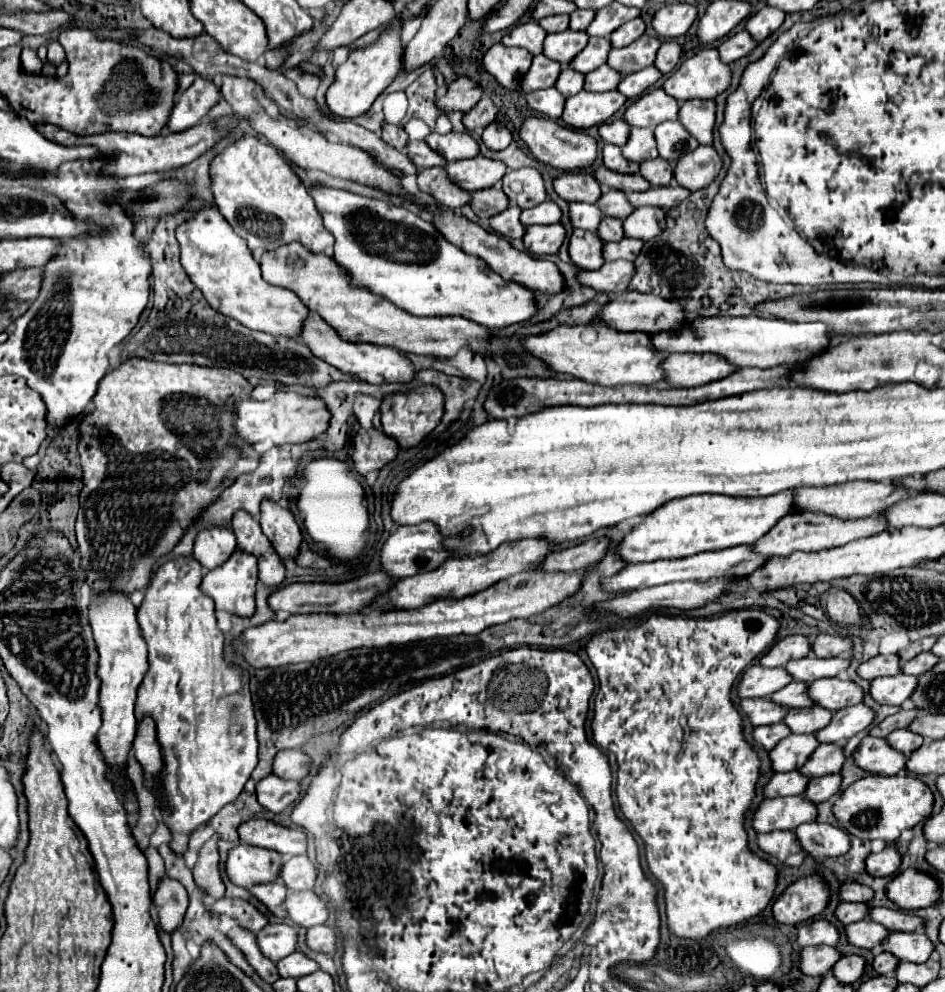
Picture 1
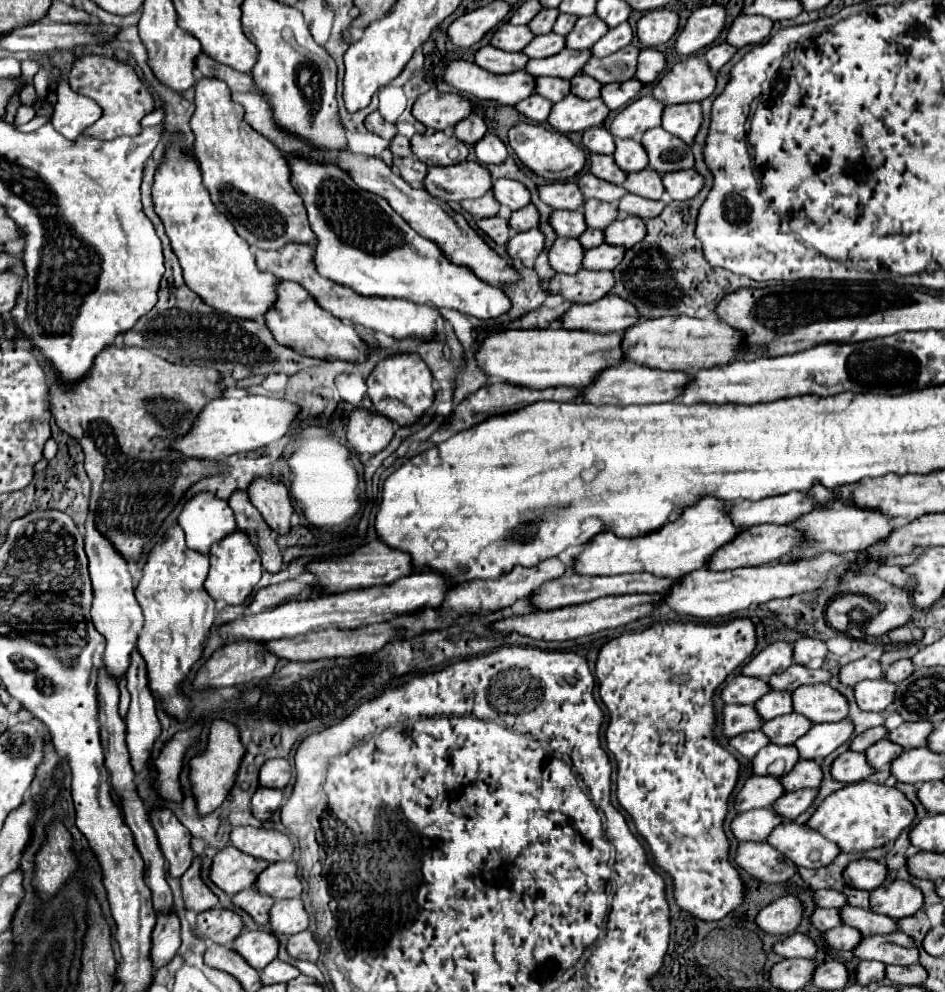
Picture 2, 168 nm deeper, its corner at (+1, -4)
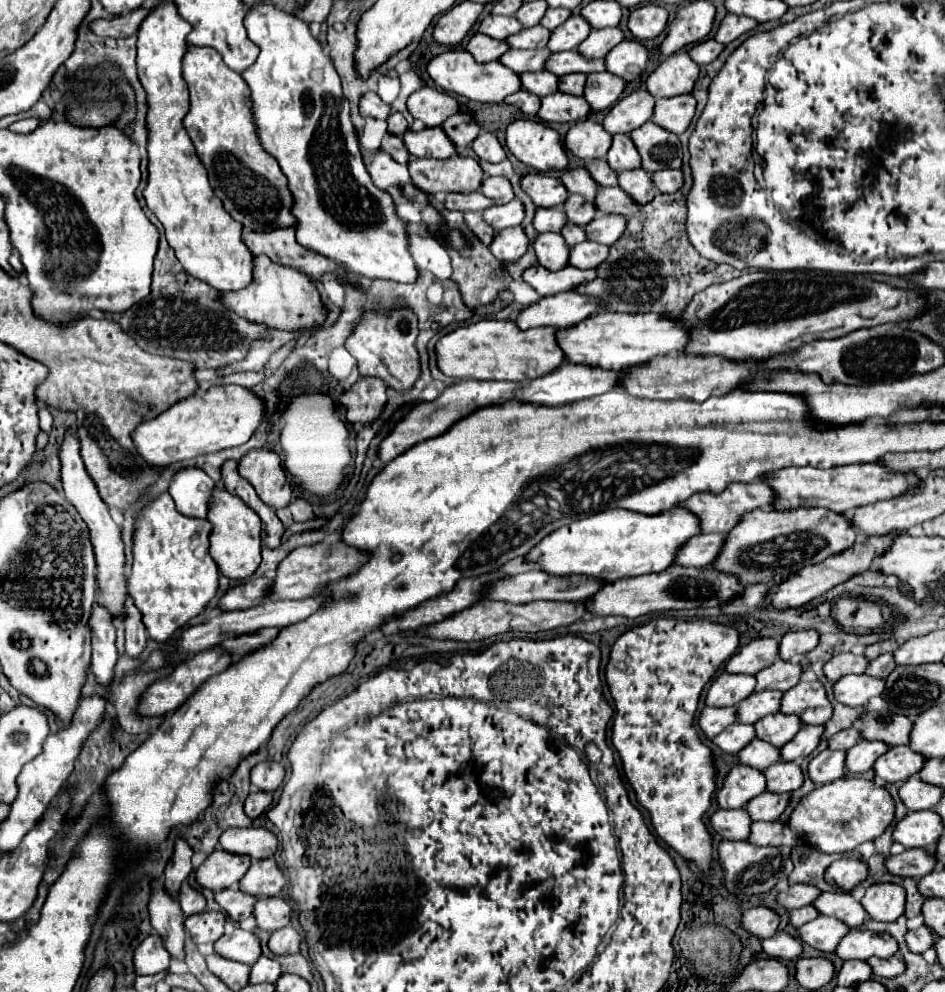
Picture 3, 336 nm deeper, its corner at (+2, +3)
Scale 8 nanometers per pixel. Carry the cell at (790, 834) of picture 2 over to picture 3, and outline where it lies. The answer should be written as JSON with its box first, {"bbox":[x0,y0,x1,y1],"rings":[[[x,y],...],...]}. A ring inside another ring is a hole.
{"bbox":[748,821,798,847],"rings":[[[770,821],[770,823],[752,823],[748,841],[752,845],[768,845],[768,847],[778,847],[778,845],[788,845],[794,847],[798,843],[796,833],[786,823],[780,821]]]}

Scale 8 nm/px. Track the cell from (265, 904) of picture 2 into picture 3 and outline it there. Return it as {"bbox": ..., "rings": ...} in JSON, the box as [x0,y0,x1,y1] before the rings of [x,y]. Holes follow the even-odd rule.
{"bbox":[214,887,256,921],"rings":[[[238,887],[222,889],[222,891],[214,893],[214,899],[222,907],[222,911],[234,921],[242,921],[242,919],[250,917],[252,905],[256,903],[254,897],[248,897],[248,893],[240,893]]]}

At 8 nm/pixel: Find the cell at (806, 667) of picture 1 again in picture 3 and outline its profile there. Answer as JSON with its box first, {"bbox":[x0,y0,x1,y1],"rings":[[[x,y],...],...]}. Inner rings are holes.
{"bbox":[756,659,800,693],"rings":[[[776,659],[772,665],[764,667],[762,671],[756,673],[756,693],[764,691],[764,689],[776,689],[776,691],[788,691],[792,689],[798,679],[800,679],[800,665],[788,663],[788,661],[780,661]]]}

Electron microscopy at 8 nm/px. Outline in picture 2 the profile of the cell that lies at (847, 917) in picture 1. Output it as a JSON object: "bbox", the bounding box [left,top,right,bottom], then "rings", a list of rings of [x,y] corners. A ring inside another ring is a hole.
{"bbox":[811,908,841,932],"rings":[[[817,908],[811,916],[811,922],[817,930],[825,932],[825,930],[831,930],[831,928],[837,928],[841,926],[841,914],[837,908]]]}

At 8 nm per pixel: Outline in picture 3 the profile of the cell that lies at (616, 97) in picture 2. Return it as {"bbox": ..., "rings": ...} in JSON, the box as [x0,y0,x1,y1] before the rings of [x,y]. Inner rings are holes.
{"bbox":[584,71,626,111],"rings":[[[608,71],[588,73],[586,85],[584,85],[584,99],[588,101],[592,111],[602,111],[612,107],[618,101],[624,87],[626,87],[626,81]]]}

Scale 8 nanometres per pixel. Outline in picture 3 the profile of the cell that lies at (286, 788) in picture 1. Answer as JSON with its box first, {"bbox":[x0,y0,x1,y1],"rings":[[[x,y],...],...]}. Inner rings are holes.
{"bbox":[244,791,272,819],"rings":[[[252,791],[244,803],[244,813],[250,819],[256,819],[260,813],[264,813],[272,803],[272,793],[266,791]]]}

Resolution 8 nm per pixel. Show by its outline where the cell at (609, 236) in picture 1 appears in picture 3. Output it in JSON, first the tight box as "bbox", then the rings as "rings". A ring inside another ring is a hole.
{"bbox":[560,223,586,247],"rings":[[[566,223],[566,225],[562,227],[560,235],[564,237],[566,245],[570,245],[570,247],[574,247],[576,243],[586,241],[586,233],[584,233],[584,229],[582,229],[582,227],[576,227],[576,225],[570,225],[570,223]]]}

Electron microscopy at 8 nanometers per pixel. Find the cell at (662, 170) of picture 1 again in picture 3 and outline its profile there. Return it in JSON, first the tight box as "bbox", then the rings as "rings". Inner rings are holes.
{"bbox":[618,169,658,207],"rings":[[[632,169],[632,171],[620,173],[618,185],[622,191],[626,191],[632,197],[632,201],[638,207],[652,201],[654,195],[658,193],[656,187],[652,187],[652,175],[644,173],[644,169]]]}

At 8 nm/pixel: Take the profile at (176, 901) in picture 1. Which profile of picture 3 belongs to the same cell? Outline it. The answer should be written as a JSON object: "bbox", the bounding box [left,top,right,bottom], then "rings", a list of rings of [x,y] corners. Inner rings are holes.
{"bbox":[134,937,170,975],"rings":[[[146,937],[134,951],[134,973],[136,975],[154,975],[166,971],[170,963],[170,953],[164,949],[160,937]]]}

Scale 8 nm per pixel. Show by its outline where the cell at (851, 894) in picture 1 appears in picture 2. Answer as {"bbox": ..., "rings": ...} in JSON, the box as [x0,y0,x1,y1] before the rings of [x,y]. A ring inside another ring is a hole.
{"bbox":[815,890,847,908],"rings":[[[817,890],[815,902],[819,908],[843,908],[847,906],[847,896],[837,890]]]}

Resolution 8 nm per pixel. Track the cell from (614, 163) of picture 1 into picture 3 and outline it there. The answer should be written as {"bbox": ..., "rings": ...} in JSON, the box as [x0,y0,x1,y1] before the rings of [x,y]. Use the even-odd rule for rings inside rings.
{"bbox":[588,159,618,187],"rings":[[[606,159],[590,161],[590,163],[588,163],[588,173],[590,173],[592,179],[594,179],[598,185],[602,185],[602,187],[606,187],[606,185],[616,185],[616,181],[618,181],[618,175],[616,175],[612,169],[608,169]]]}

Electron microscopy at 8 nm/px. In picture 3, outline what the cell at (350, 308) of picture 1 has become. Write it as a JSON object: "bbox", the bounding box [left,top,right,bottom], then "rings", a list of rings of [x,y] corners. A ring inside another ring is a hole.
{"bbox":[242,227,336,281],"rings":[[[284,227],[284,229],[272,229],[268,233],[250,231],[242,235],[244,245],[250,249],[252,255],[268,255],[272,261],[280,265],[292,265],[304,273],[310,275],[312,281],[320,281],[322,273],[336,273],[336,267],[322,255],[312,253],[310,249],[304,249],[296,241],[296,229]]]}

